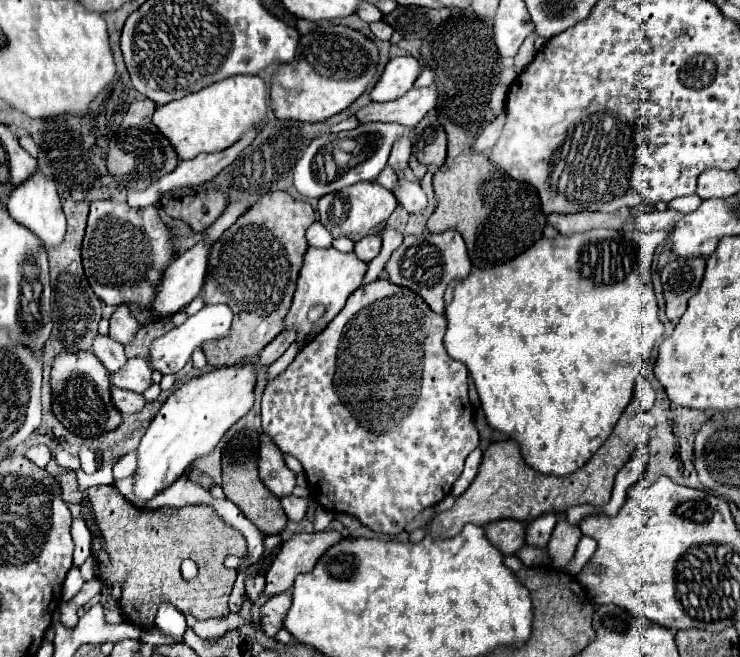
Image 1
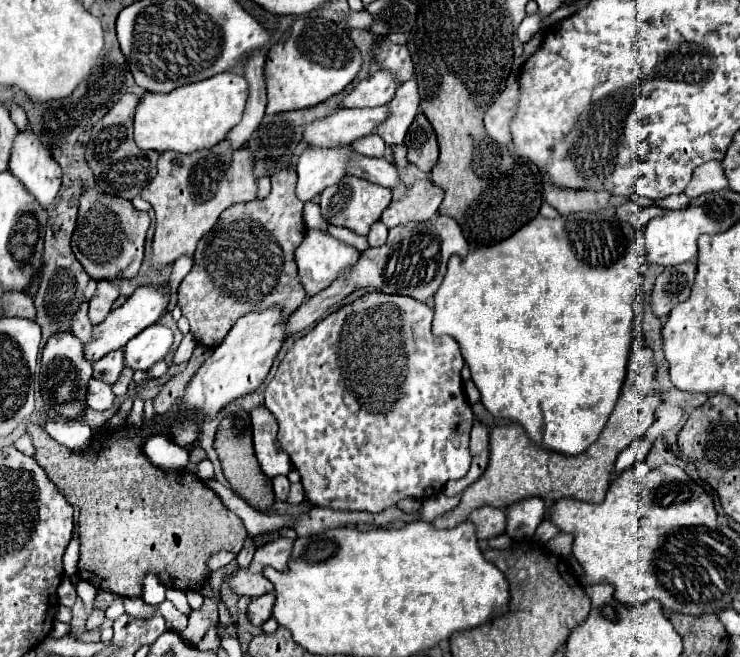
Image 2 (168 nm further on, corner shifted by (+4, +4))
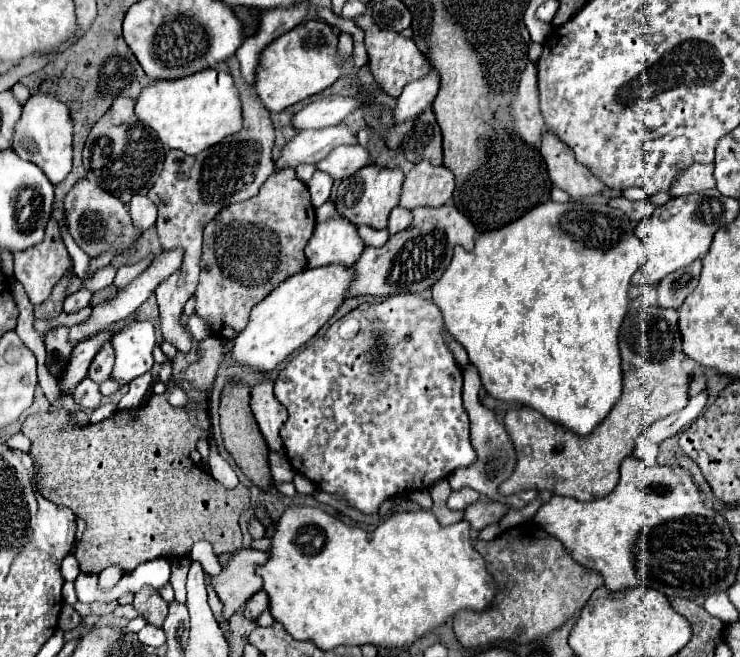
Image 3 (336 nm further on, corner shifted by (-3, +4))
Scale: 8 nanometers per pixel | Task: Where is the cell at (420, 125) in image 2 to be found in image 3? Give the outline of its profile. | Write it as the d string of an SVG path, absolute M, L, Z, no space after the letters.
M425 108L421 116L417 116L413 128L405 136L403 144L403 154L409 162L417 164L421 160L427 160L431 164L441 164L443 162L443 150L441 150L441 130L435 120L433 108Z

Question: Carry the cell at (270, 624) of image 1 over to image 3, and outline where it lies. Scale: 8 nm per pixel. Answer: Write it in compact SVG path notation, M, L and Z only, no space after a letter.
M259 590L259 592L255 592L247 602L245 602L245 606L243 606L243 616L245 618L249 618L249 620L255 620L263 610L267 610L269 608L269 598L267 598L267 594L263 592L263 590Z

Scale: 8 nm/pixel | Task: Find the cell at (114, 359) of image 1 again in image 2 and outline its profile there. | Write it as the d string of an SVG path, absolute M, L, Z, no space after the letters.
M84 300L78 308L78 312L74 314L74 322L72 322L72 334L76 338L80 338L84 344L90 342L90 336L92 336L92 330L94 330L94 324L90 322L88 318L88 302Z

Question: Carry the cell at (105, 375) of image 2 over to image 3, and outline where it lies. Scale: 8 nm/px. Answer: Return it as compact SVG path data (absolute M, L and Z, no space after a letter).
M105 342L105 344L99 348L97 358L93 358L87 376L89 376L93 382L103 382L103 380L109 380L111 368L113 368L113 348L111 348L109 342Z

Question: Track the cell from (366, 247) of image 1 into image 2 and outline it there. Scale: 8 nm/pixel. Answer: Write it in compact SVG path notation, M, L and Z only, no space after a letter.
M376 222L376 224L372 224L372 228L370 228L366 238L368 238L370 246L382 246L386 242L386 236L388 236L386 226L382 222Z

